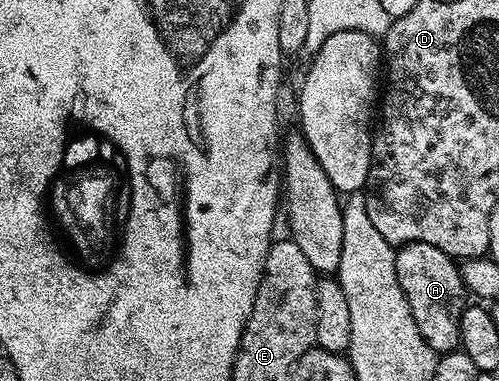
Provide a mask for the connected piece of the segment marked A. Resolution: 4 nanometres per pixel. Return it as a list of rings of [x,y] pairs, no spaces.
[[[425,241],[402,244],[395,252],[395,264],[397,285],[401,285],[405,301],[409,301],[409,313],[413,313],[417,329],[421,329],[421,337],[425,337],[436,353],[456,350],[461,333],[461,313],[469,299],[460,264],[450,255],[441,253],[437,245],[425,245]]]

